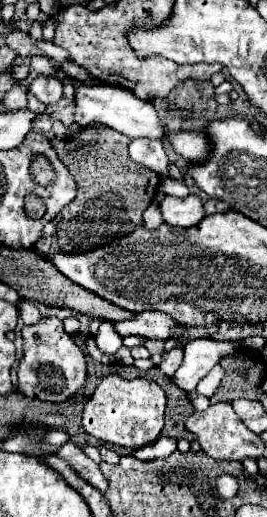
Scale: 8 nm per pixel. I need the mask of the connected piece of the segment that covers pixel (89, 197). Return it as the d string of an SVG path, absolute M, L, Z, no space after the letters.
M106 125L88 129L80 131L78 137L52 141L60 161L78 185L76 197L56 215L56 235L62 251L88 251L132 233L142 225L142 213L152 203L160 185L160 177L154 171L130 159L128 139L124 135L108 135L112 129Z

